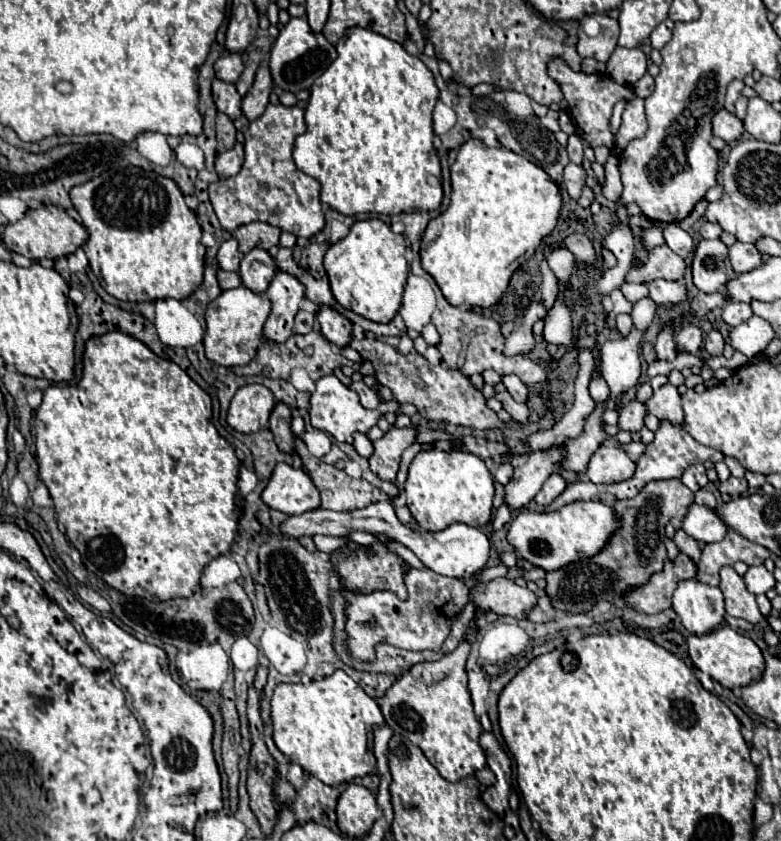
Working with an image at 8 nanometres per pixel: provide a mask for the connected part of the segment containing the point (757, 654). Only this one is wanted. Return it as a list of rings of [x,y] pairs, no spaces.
[[[719,626],[707,634],[701,634],[701,636],[693,634],[687,638],[687,646],[689,646],[689,656],[691,656],[693,664],[701,672],[705,672],[713,680],[717,680],[723,688],[729,688],[729,690],[741,688],[751,682],[757,682],[763,676],[765,660],[763,660],[759,646],[751,638],[735,632],[729,626]]]

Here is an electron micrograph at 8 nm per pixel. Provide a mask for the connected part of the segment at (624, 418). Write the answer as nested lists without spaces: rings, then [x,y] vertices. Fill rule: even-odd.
[[[633,400],[629,404],[623,404],[623,408],[619,410],[617,426],[627,432],[639,432],[643,428],[645,414],[647,414],[647,410],[645,410],[645,404],[641,404],[641,402]]]

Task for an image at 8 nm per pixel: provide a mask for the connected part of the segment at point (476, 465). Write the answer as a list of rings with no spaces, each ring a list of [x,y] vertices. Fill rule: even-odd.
[[[429,450],[419,452],[407,472],[405,482],[405,496],[407,506],[413,518],[419,522],[423,530],[445,530],[455,522],[463,522],[475,528],[481,528],[491,522],[493,512],[493,476],[487,470],[485,462],[469,452],[443,452],[443,450]]]

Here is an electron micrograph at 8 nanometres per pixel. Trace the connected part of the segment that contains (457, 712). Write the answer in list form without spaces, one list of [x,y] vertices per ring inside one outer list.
[[[471,624],[465,640],[451,654],[445,654],[441,660],[415,664],[407,674],[399,676],[381,698],[385,722],[419,746],[427,760],[449,782],[459,782],[461,778],[473,776],[477,770],[485,768],[485,754],[479,746],[481,724],[473,712],[465,674],[469,642],[475,632],[477,628]]]

